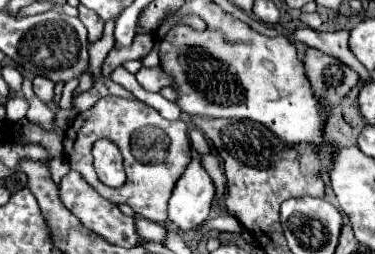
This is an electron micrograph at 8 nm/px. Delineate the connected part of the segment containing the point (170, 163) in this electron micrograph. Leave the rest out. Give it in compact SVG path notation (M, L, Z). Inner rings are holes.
M103 97L89 111L75 117L71 127L63 137L65 157L73 171L77 171L103 199L121 205L127 203L137 217L165 223L167 221L167 201L175 187L175 181L183 175L183 169L191 163L191 141L187 137L187 125L177 121L163 119L155 109L135 101L121 97ZM97 139L113 141L125 159L127 181L125 185L113 189L103 185L93 169L91 147Z

